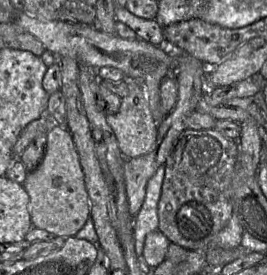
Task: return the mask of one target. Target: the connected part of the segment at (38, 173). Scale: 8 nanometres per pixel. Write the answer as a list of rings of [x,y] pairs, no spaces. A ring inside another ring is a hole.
[[[54,124],[47,132],[47,141],[43,158],[37,167],[28,172],[22,183],[29,196],[28,210],[33,227],[44,229],[55,236],[71,237],[83,227],[90,217],[89,197],[87,194],[84,174],[71,133],[65,126]]]

